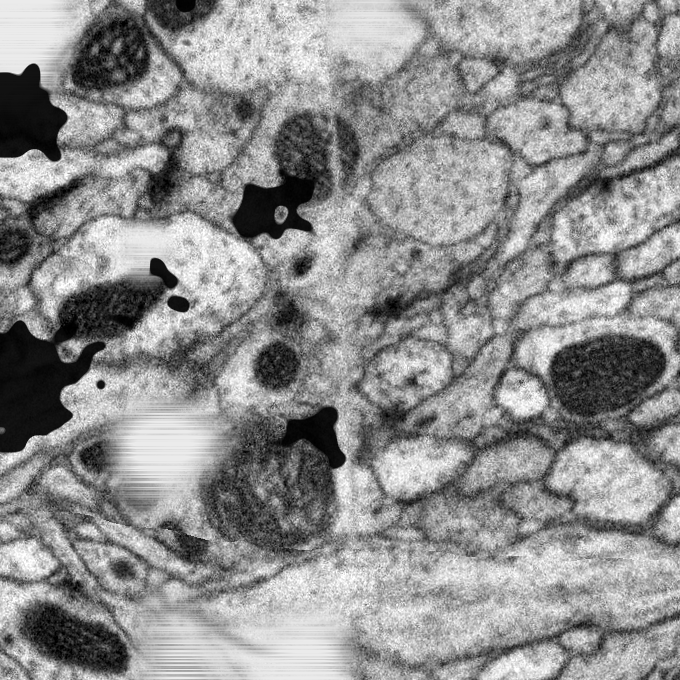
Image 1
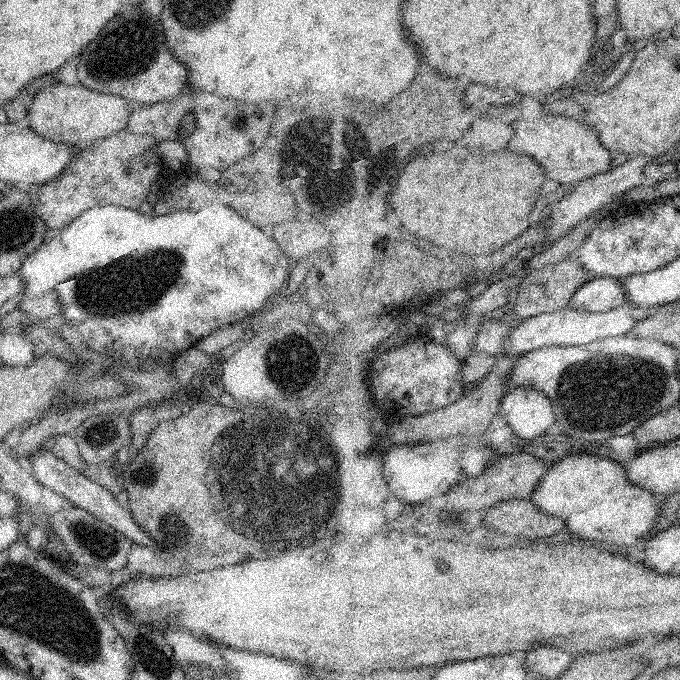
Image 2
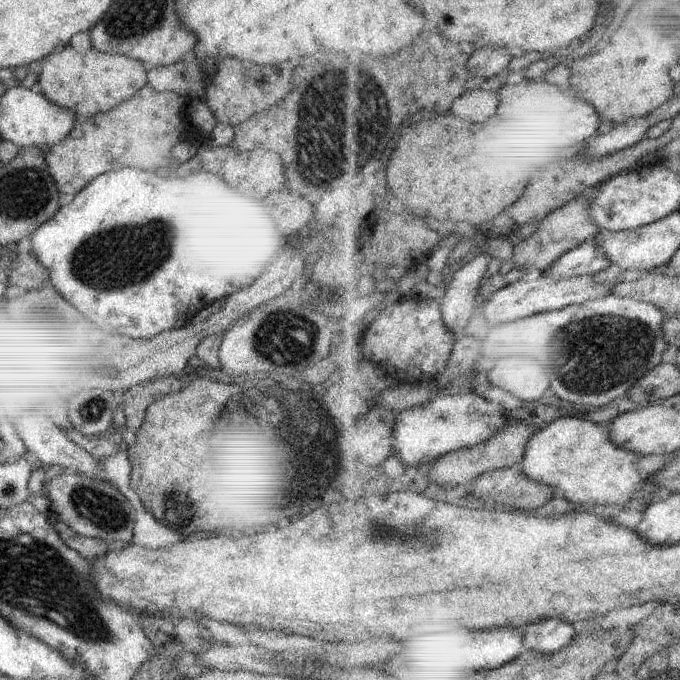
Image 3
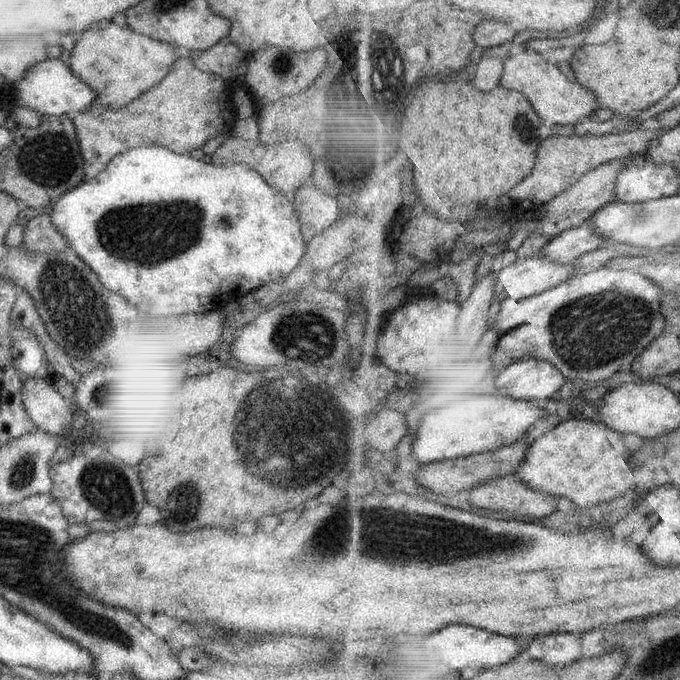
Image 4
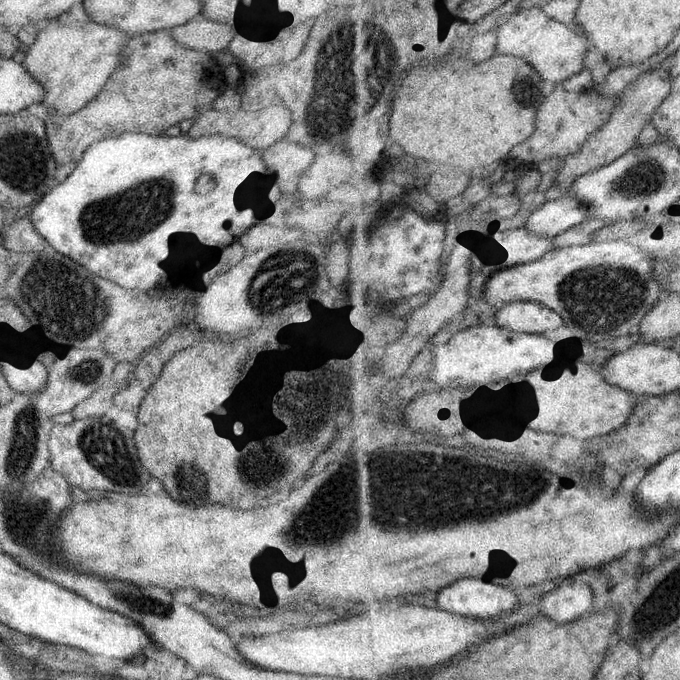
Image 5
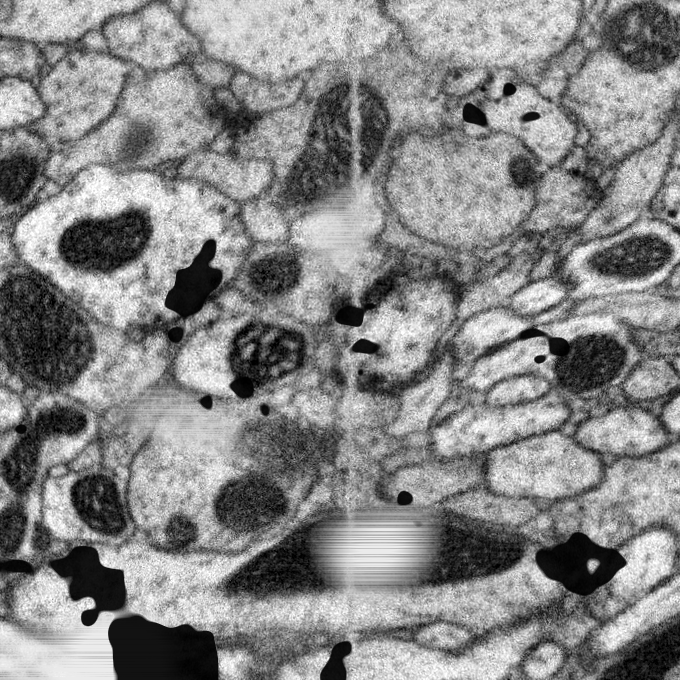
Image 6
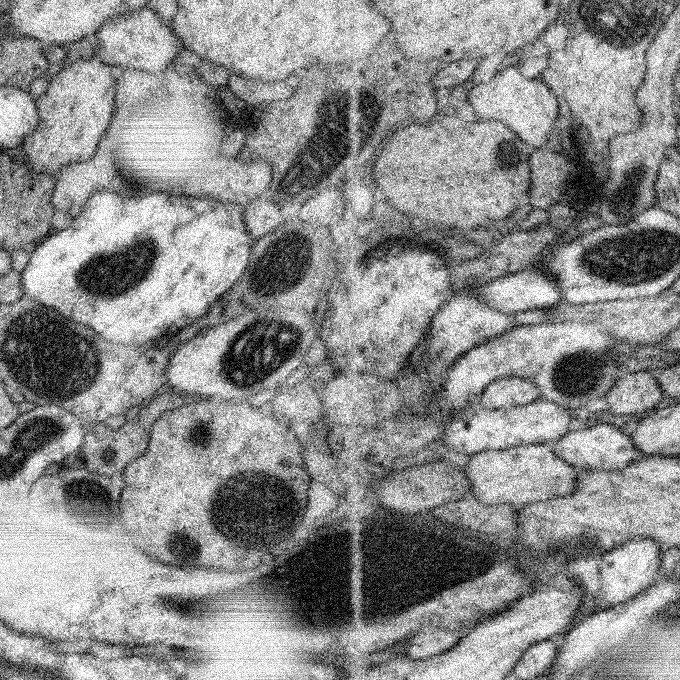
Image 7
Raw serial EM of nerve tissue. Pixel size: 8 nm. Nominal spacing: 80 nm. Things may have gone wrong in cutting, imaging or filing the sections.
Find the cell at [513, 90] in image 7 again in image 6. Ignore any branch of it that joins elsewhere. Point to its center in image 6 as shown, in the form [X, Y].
[541, 125]

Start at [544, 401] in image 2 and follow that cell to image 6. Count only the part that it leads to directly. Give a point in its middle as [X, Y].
[523, 389]

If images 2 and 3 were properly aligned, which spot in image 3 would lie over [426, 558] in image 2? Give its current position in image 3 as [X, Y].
[426, 524]

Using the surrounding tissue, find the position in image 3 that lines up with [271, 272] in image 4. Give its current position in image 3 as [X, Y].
[242, 279]

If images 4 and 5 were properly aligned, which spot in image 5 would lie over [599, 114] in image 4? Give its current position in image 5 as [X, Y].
[609, 63]

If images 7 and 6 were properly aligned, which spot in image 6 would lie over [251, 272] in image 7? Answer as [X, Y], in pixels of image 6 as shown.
[233, 271]

